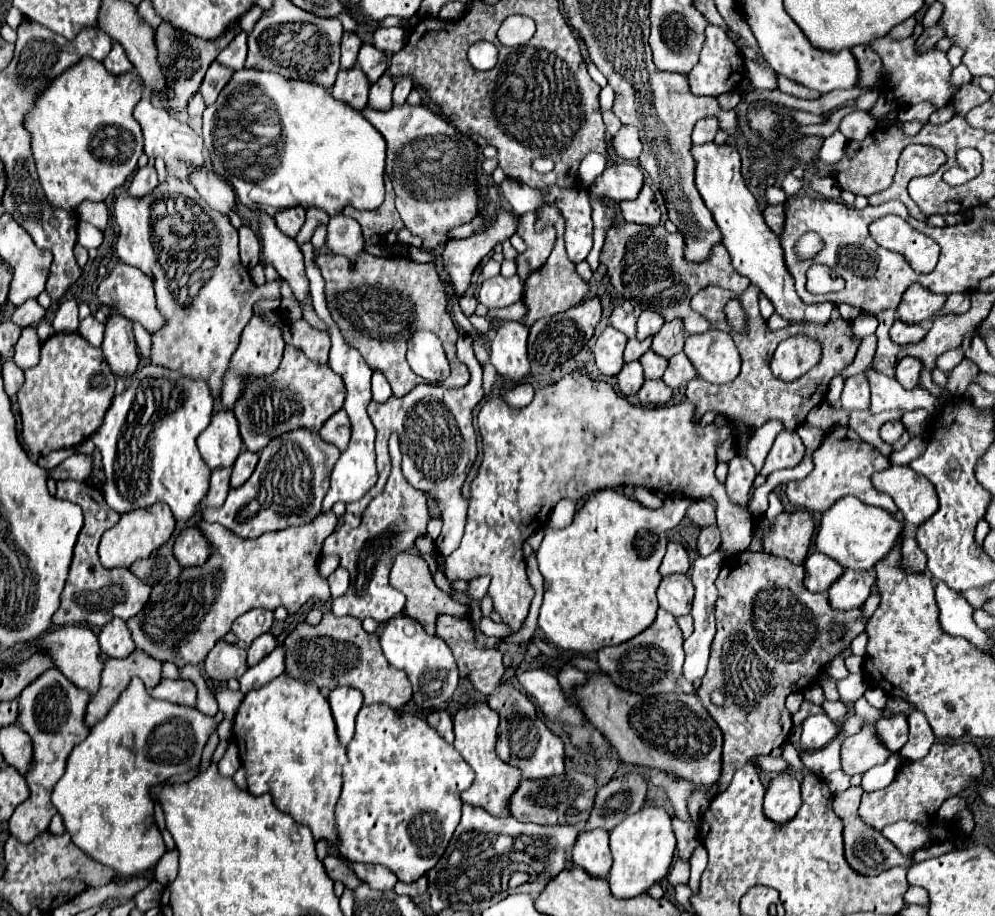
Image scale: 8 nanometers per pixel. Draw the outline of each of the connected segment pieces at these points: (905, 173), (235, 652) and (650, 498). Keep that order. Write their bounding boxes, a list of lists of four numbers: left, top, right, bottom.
[[868,145,946,221],[206,641,246,681],[636,489,664,509]]

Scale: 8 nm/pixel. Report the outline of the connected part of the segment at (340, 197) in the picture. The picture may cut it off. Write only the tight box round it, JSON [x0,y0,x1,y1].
[204,71,384,217]

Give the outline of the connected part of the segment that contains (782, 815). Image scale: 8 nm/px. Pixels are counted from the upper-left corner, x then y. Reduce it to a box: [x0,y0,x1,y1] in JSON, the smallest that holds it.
[764,771,802,823]

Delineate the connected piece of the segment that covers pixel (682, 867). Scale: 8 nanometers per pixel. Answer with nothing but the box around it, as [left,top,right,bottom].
[668,857,690,885]

